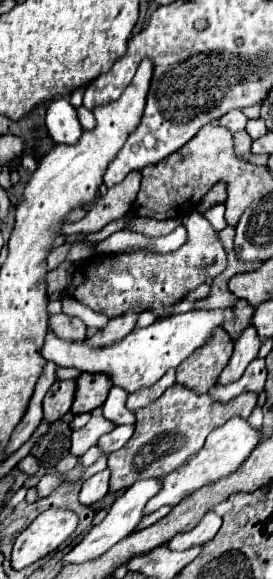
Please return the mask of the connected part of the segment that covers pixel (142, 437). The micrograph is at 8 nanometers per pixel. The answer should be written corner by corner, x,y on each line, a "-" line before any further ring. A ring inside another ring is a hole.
173,385
157,401
135,411
137,421
135,421
133,437
125,443
125,447
109,455
107,465
111,471
111,485
109,485
111,491
127,489
139,479
163,477
167,473
177,471
181,465
185,465
185,461
191,455
195,455
203,447
207,435
223,425
223,415
225,421
229,421
235,415
249,417
255,405
257,405
257,395
245,393
239,395
237,399
231,399
225,407
213,407
213,403
209,403
207,393
197,395
185,387

